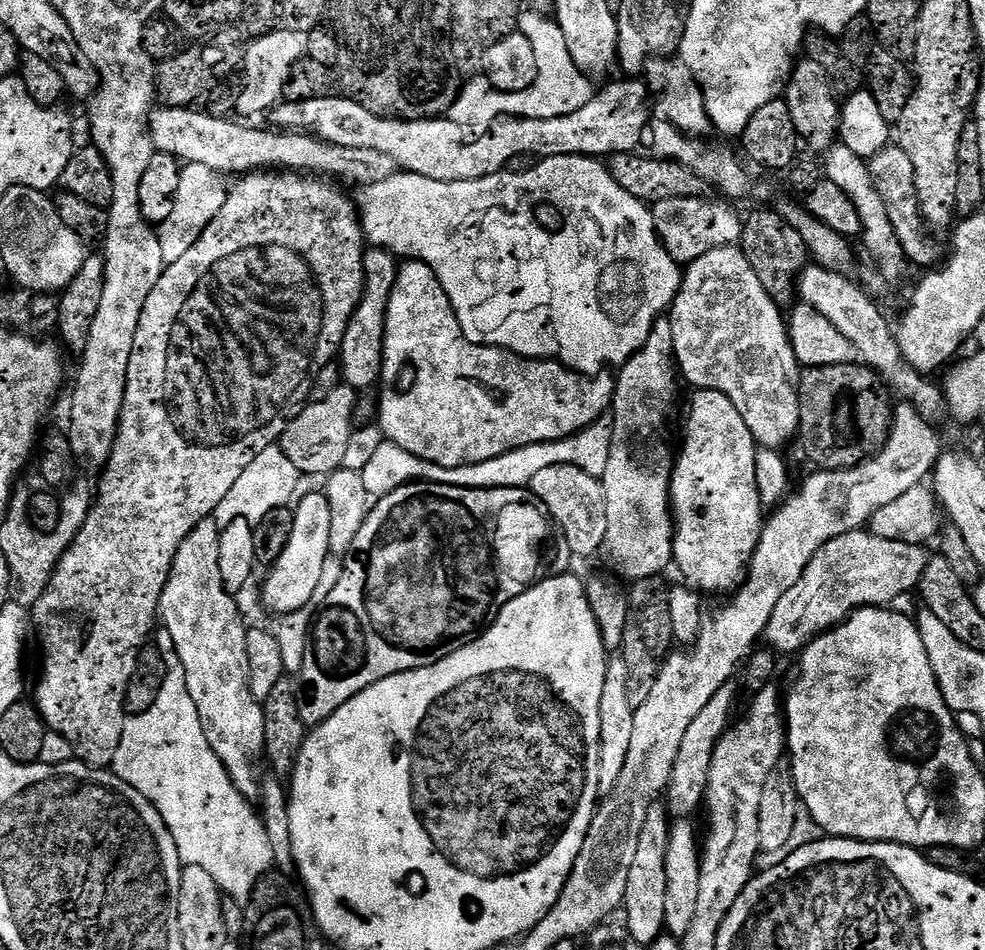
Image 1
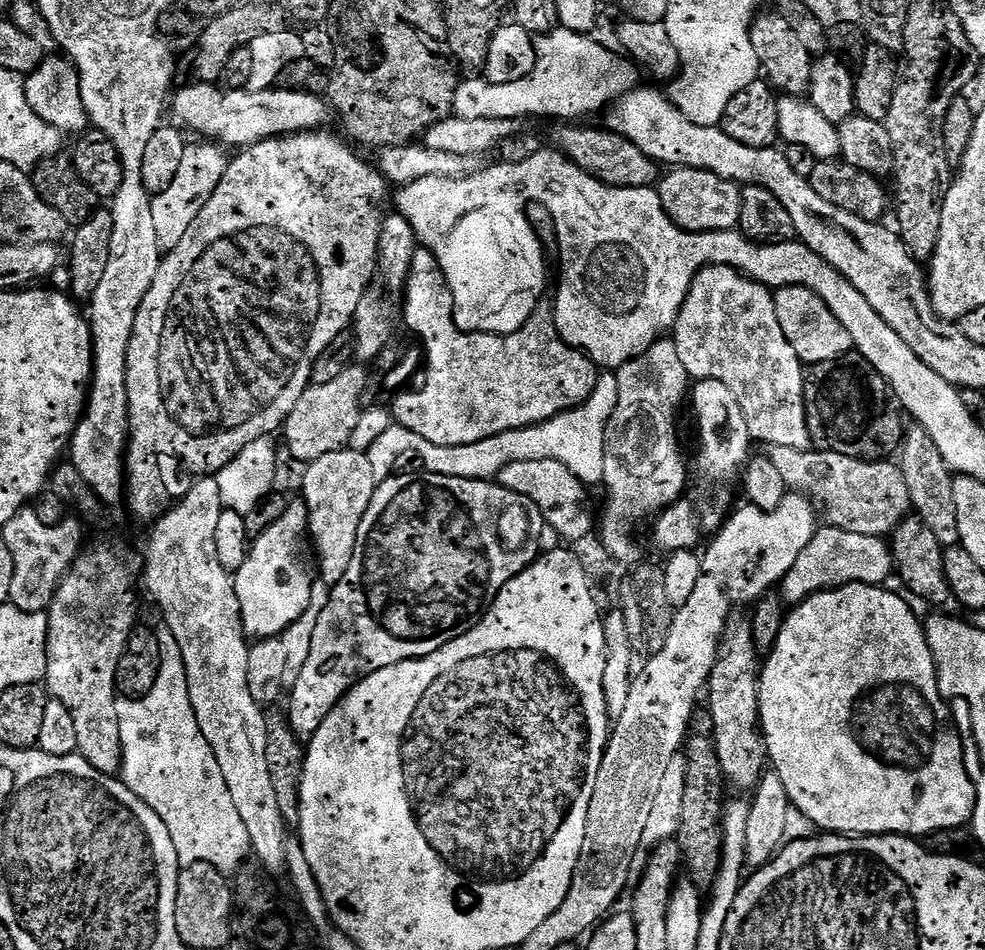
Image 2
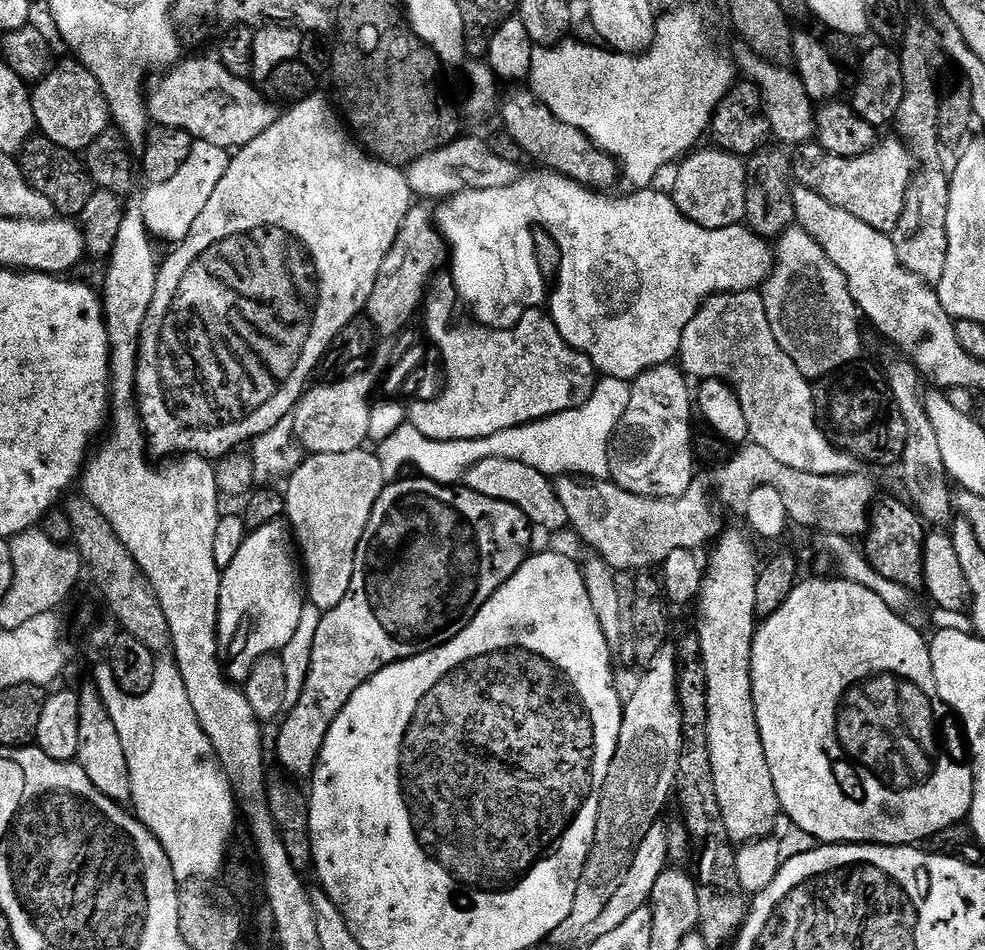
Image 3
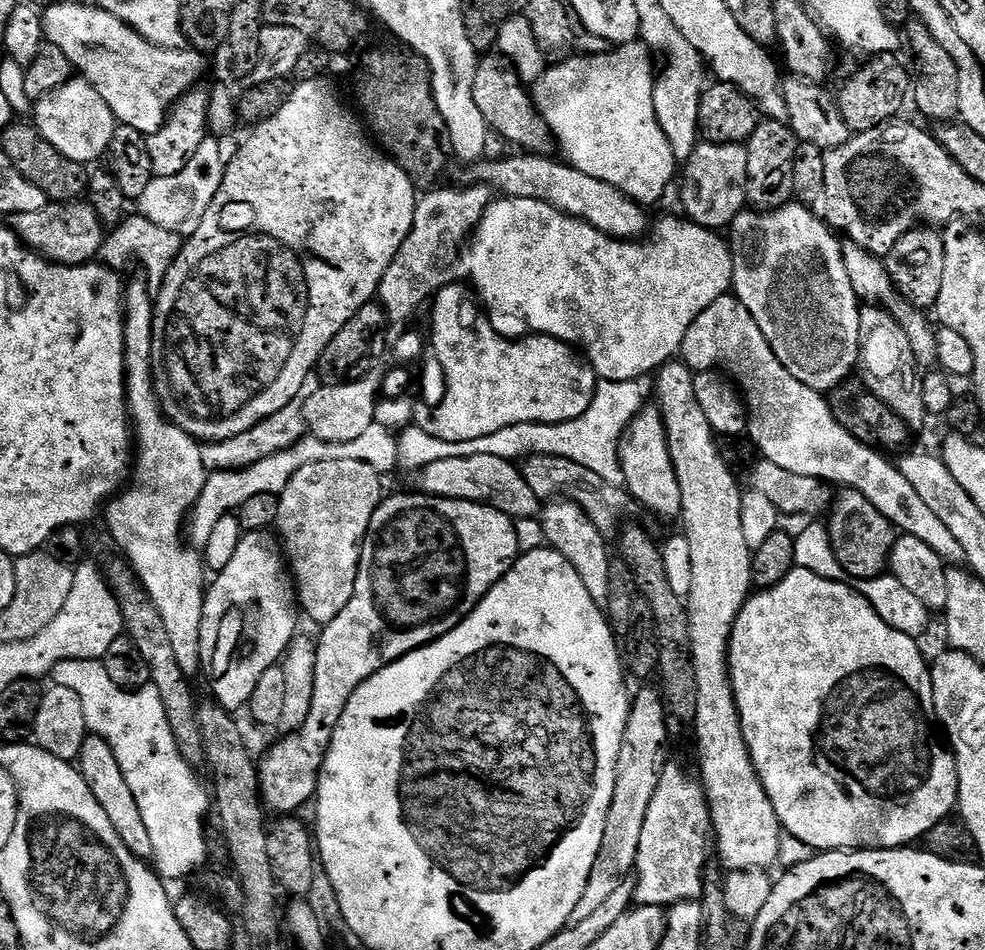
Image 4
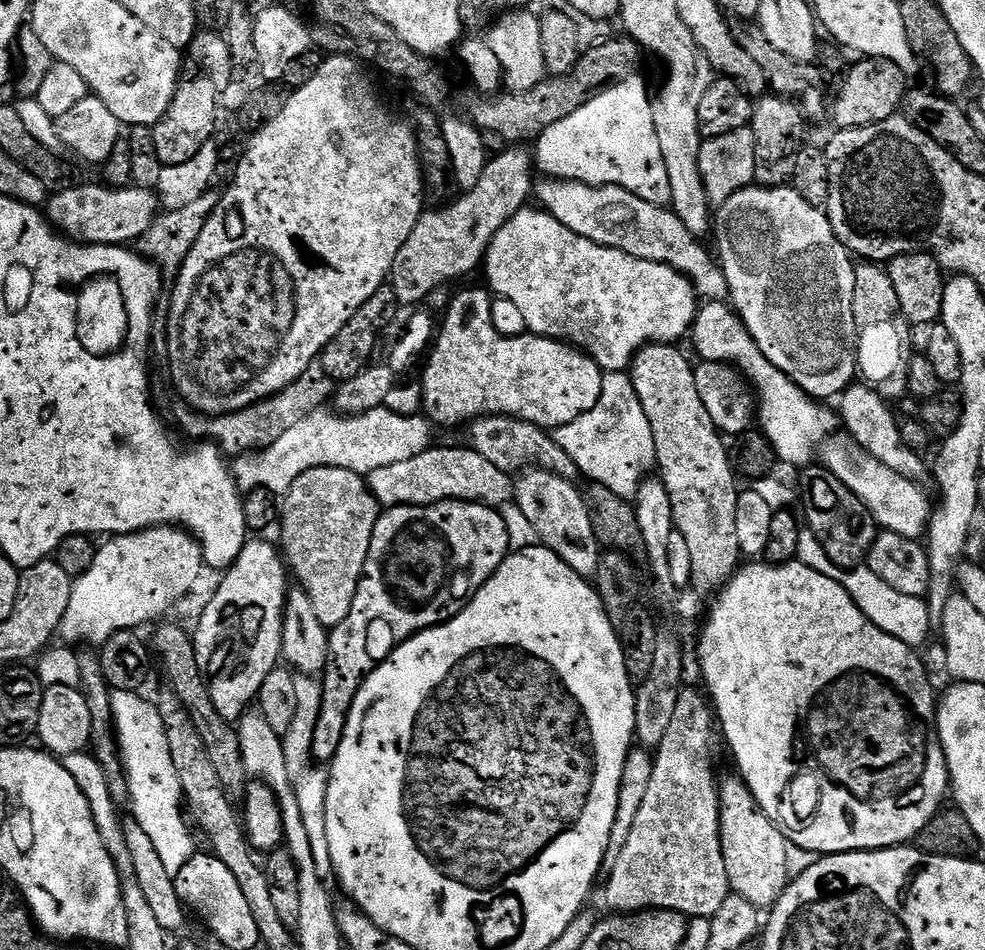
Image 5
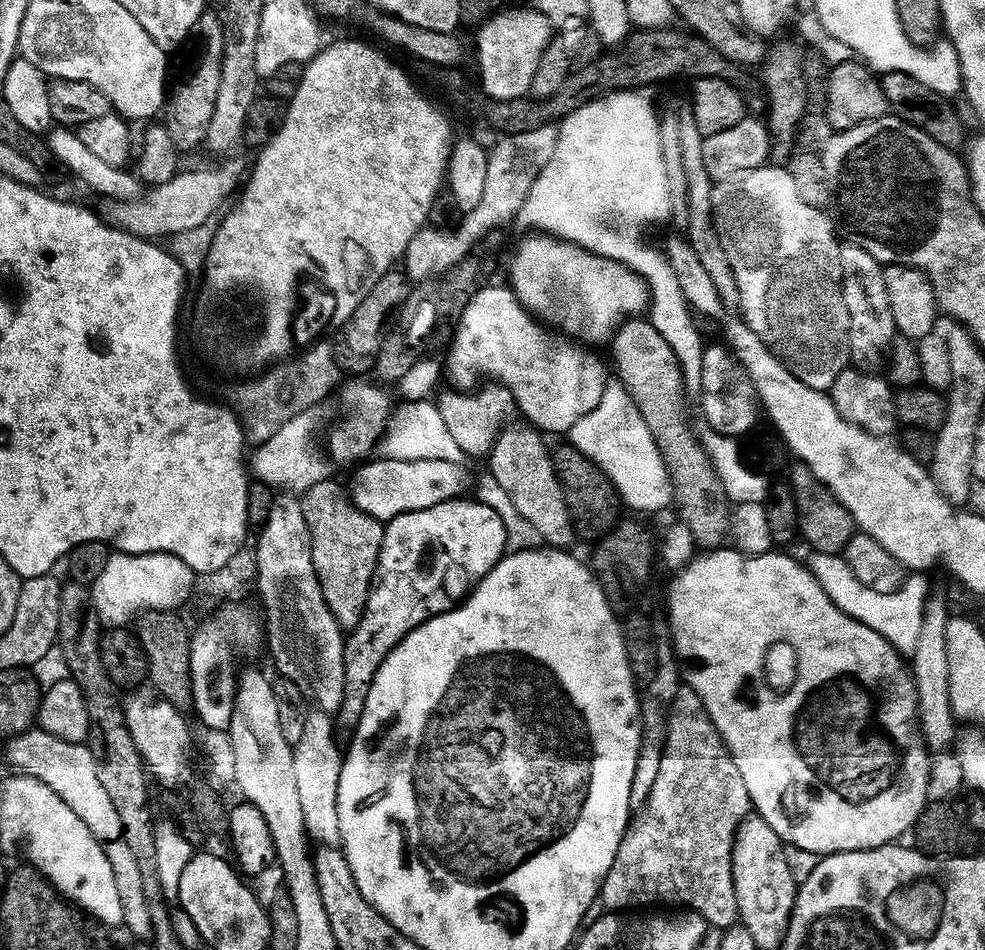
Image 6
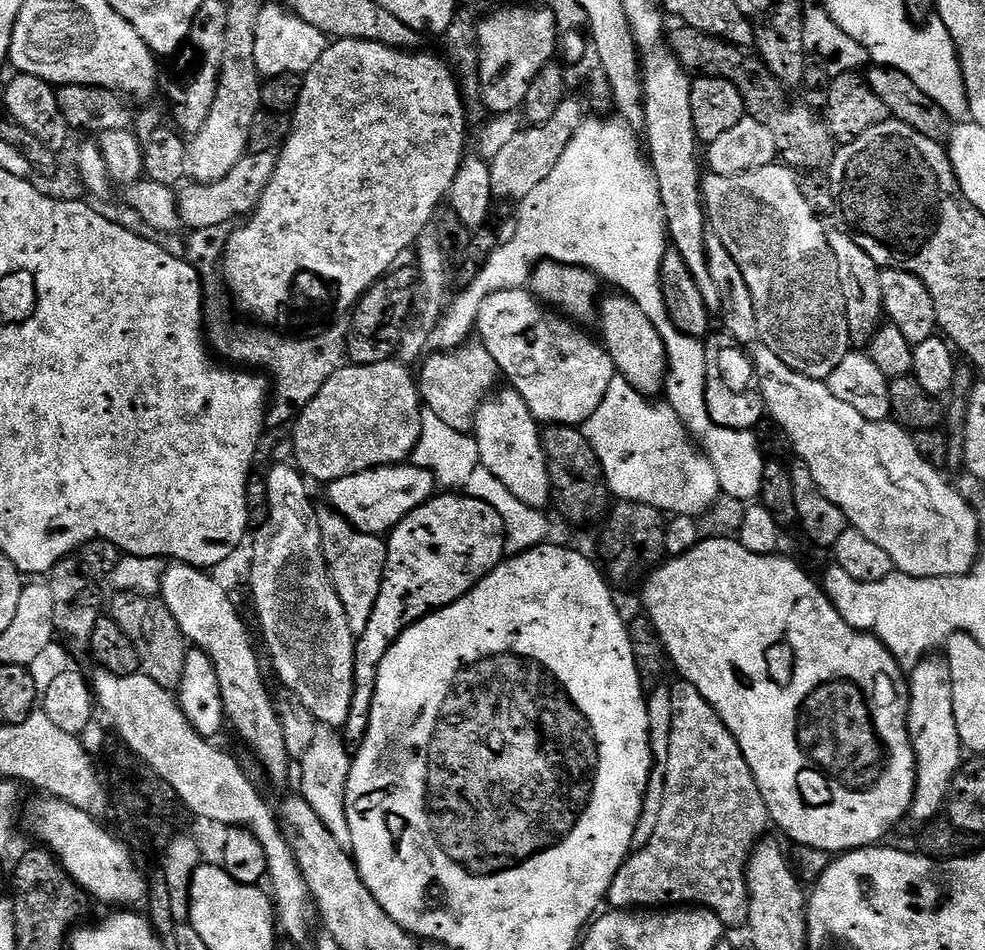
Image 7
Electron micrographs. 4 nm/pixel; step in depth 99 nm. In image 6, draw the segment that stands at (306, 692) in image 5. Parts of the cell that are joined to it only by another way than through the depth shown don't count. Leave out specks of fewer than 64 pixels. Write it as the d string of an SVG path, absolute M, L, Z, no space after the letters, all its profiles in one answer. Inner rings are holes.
M319 710L309 711L306 730L294 745L294 775L298 781L298 795L302 801L302 815L306 817L308 839L321 849L340 848L338 826L338 782L342 778L344 756L336 745L337 730L333 717Z

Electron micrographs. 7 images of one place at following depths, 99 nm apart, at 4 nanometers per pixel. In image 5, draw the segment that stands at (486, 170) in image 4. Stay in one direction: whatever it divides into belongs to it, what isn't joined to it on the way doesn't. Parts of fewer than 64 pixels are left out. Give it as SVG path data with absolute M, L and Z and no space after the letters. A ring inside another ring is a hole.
M537 179L534 196L540 199L538 204L543 211L562 222L562 226L574 230L574 234L598 246L622 250L622 254L630 254L646 262L670 265L691 281L699 299L727 301L730 298L723 268L669 207L646 202L646 198L638 198L638 194L622 186L584 184L580 180Z

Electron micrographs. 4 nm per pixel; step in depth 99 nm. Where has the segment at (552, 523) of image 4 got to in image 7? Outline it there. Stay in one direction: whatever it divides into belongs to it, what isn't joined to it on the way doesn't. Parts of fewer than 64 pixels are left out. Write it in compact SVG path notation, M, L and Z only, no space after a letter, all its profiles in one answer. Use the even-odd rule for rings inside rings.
M504 386L501 392L493 391L481 403L480 409L476 411L474 421L474 439L478 446L480 463L486 470L494 474L499 482L502 482L519 502L524 502L526 506L537 509L547 509L552 504L552 487L550 486L550 474L544 458L544 446L542 434L538 427L538 421L533 416L532 411L526 406L526 402L517 394L516 389L511 386Z

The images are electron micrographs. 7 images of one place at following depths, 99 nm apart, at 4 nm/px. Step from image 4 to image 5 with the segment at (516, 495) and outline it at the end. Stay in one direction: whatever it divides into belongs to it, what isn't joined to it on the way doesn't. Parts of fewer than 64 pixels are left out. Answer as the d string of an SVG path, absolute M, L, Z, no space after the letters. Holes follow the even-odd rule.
M433 446L427 452L418 454L418 458L406 458L406 462L394 462L394 466L382 466L369 472L366 479L374 498L384 508L396 508L399 504L441 504L444 500L501 506L514 496L513 477L498 470L494 462L482 458L482 454L475 452L471 446Z

